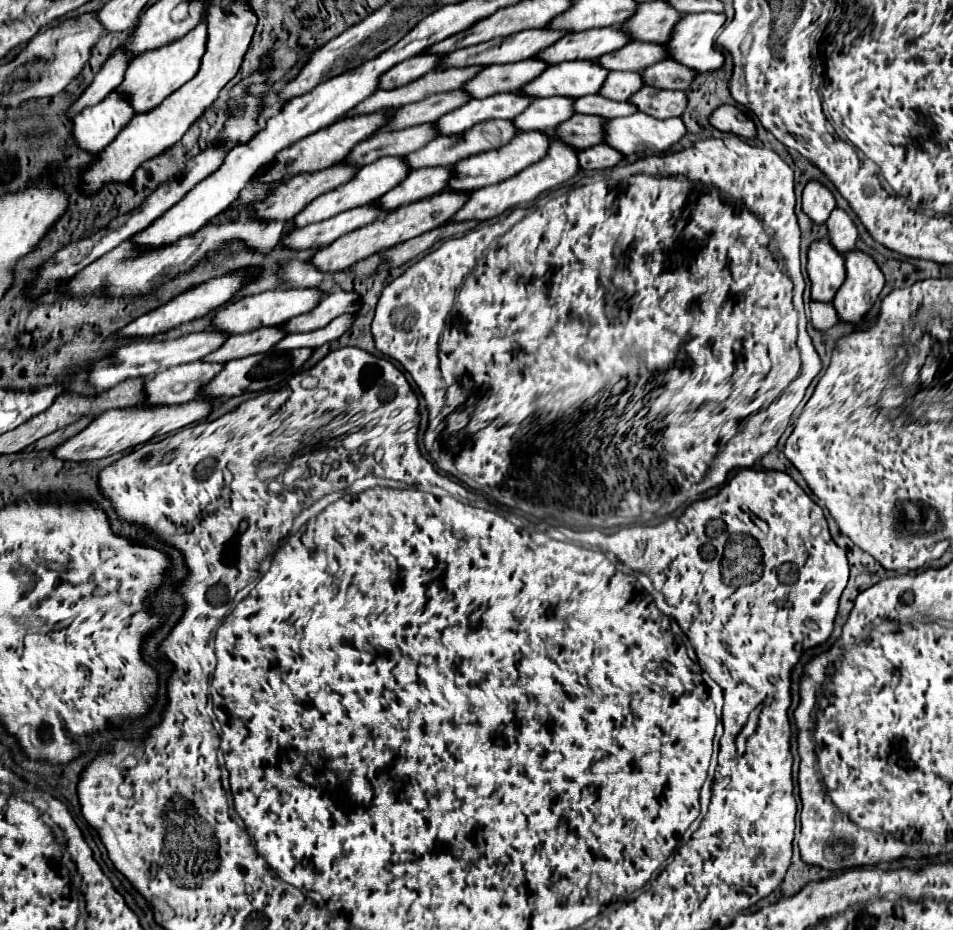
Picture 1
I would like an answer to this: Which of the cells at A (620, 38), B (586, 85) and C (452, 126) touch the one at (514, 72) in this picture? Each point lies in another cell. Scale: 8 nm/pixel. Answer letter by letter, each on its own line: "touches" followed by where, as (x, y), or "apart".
A: touches (541, 60)
B: touches (532, 79)
C: touches (493, 94)

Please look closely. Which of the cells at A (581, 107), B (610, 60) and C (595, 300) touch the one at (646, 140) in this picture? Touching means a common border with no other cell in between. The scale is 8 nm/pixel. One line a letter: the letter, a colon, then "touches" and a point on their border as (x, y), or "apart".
A: touches (621, 116)
B: apart
C: touches (661, 152)

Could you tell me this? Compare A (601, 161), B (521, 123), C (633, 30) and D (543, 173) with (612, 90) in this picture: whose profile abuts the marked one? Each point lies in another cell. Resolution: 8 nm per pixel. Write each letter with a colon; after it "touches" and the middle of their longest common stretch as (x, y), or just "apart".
A: apart
B: apart
C: apart
D: apart

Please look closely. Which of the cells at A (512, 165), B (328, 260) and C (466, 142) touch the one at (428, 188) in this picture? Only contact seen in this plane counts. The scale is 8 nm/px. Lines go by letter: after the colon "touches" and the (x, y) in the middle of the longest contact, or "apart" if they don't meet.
A: touches (449, 178)
B: touches (416, 201)
C: touches (430, 166)

